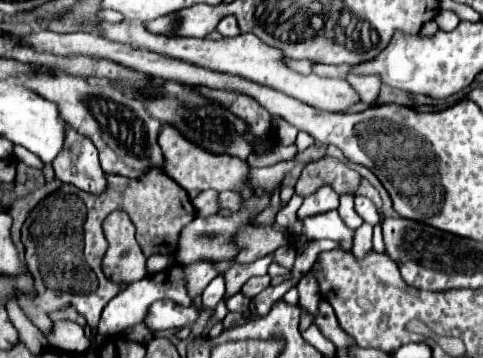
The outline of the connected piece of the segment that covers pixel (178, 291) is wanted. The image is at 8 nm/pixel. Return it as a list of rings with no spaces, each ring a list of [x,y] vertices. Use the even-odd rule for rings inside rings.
[[[178,264],[166,268],[166,270],[158,272],[158,274],[148,274],[148,276],[144,276],[138,282],[132,282],[112,302],[108,302],[108,306],[102,312],[100,324],[98,324],[100,334],[118,334],[118,332],[122,332],[128,326],[134,326],[138,322],[142,322],[148,316],[150,306],[156,300],[164,300],[164,298],[168,298],[168,300],[172,300],[172,302],[176,302],[180,306],[188,307],[193,304],[192,299],[188,296],[185,284],[182,282],[182,268]]]

